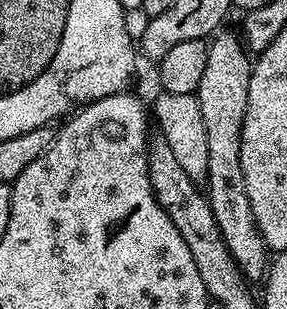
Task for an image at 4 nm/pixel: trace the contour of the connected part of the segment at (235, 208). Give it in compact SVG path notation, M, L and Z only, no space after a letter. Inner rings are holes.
M224 33L211 35L202 84L198 84L194 95L206 123L206 195L218 231L238 268L248 280L263 279L270 265L270 251L254 220L254 212L250 212L250 196L246 196L246 180L242 176L242 124L246 120L253 59L239 33Z

